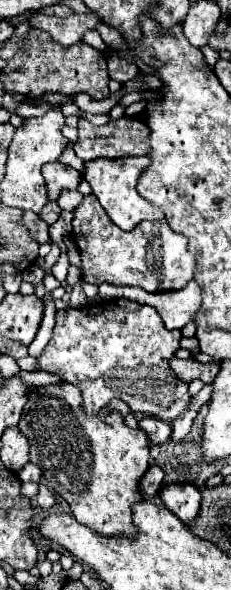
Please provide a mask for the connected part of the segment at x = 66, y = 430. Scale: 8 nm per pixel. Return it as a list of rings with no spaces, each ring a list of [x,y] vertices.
[[[69,382],[33,390],[19,420],[19,430],[31,446],[31,462],[41,468],[45,486],[69,504],[81,524],[103,536],[133,536],[131,504],[143,500],[139,480],[149,468],[147,434],[131,430],[117,410],[105,418],[85,414],[81,400],[81,390]]]

